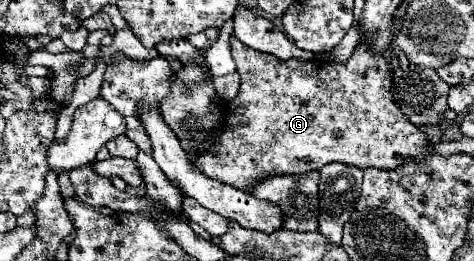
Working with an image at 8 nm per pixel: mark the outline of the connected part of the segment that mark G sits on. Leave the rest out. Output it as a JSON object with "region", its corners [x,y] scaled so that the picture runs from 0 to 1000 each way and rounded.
{"region":[[[487,142],[487,218],[500,241],[500,280],[508,287],[504,356],[479,402],[479,471],[470,479],[458,540],[432,594],[407,609],[411,648],[441,686],[530,739],[530,716],[563,678],[635,670],[656,648],[677,648],[703,617],[741,625],[757,648],[825,648],[842,640],[859,594],[914,586],[909,563],[892,563],[901,525],[829,395],[825,264],[816,226],[808,211],[783,203],[766,172],[745,195],[732,241],[703,249],[694,234],[589,234],[576,211],[546,203]]]}

